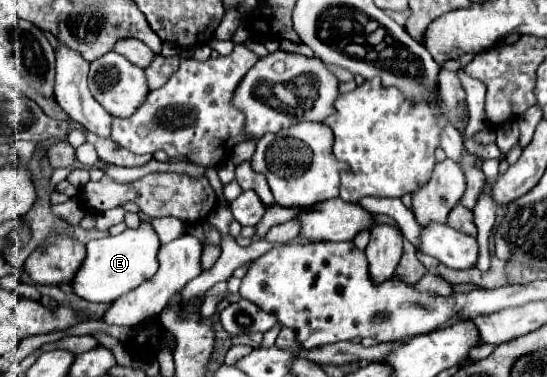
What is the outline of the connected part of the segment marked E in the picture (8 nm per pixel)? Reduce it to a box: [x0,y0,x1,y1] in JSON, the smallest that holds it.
[70,221,160,303]

